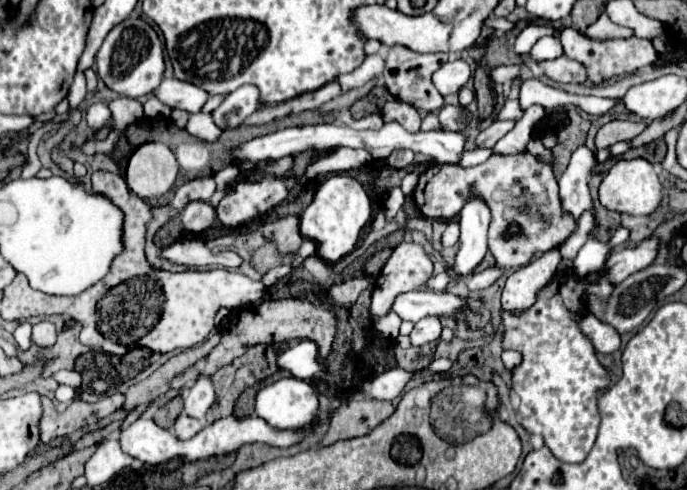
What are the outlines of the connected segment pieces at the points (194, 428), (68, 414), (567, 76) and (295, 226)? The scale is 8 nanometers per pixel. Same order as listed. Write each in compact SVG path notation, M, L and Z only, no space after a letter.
M181 413L173 425L173 431L175 435L179 435L179 439L191 439L201 429L203 429L203 423L199 423L199 419L189 417L185 413Z
M113 393L97 403L85 403L81 399L75 399L63 413L57 413L53 403L49 399L43 399L43 419L41 419L41 441L43 443L51 443L57 437L65 437L85 425L97 423L99 419L111 415L113 411L117 411L123 403L123 395Z
M559 57L553 61L543 61L539 67L555 83L587 83L587 69L569 57Z
M283 217L265 223L261 227L261 233L267 241L273 241L277 245L277 251L281 255L295 253L303 243L303 237L299 235L299 217Z

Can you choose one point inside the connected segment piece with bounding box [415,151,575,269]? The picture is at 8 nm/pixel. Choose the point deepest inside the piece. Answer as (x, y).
(521, 191)

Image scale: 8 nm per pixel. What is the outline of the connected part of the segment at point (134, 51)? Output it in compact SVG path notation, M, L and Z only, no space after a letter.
M129 17L123 23L115 25L105 37L97 53L97 73L101 81L119 95L125 97L143 97L151 95L153 89L161 83L165 71L163 47L155 29L139 17Z

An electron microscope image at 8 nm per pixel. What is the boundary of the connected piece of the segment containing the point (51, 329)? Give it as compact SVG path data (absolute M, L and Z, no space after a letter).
M39 321L33 325L33 341L37 347L51 347L55 343L57 329L51 321Z

